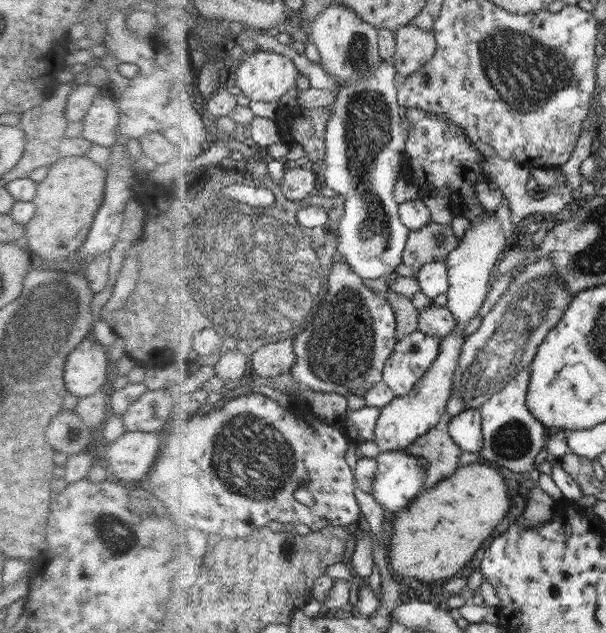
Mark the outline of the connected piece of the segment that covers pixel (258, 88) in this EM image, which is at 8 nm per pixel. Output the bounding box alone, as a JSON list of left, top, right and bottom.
[236,50,298,102]

